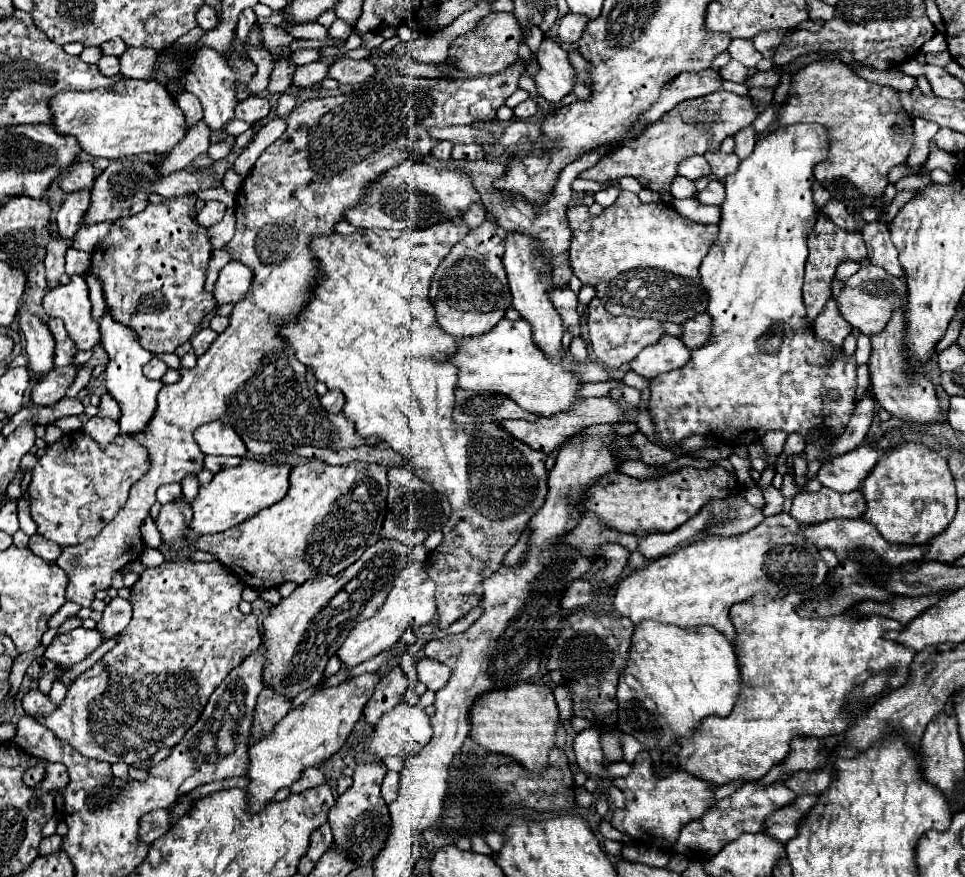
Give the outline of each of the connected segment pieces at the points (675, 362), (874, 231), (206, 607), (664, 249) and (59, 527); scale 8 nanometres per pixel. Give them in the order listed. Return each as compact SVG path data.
M664 334L660 342L644 348L634 360L632 370L640 376L654 378L662 372L682 368L692 358L692 350L682 342L682 338Z
M870 222L862 228L862 238L868 248L870 262L882 266L892 276L904 276L904 268L898 262L898 250L890 238L890 230L882 222Z
M180 560L144 570L140 580L132 586L130 602L134 614L118 644L90 670L76 676L58 710L40 722L82 756L110 764L126 762L132 766L150 758L150 752L142 748L150 738L148 730L154 730L154 752L174 748L196 724L210 694L220 686L226 674L262 642L256 616L244 616L238 610L242 590L244 584L220 562Z
M622 192L616 202L600 216L588 216L586 206L568 210L572 228L570 266L582 284L596 288L596 296L612 314L626 314L632 318L654 318L660 322L684 324L688 318L708 310L708 292L700 280L700 264L718 238L716 224L698 224L680 216L672 204L654 202L642 204L634 192Z
M82 430L64 434L32 470L28 492L30 498L34 498L30 512L38 526L38 534L62 548L96 538L124 506L130 486L140 480L146 470L148 452L130 436L116 436L108 448L100 448Z

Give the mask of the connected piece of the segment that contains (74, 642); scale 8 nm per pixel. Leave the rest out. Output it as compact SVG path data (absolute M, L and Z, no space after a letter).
M84 626L66 632L66 634L56 634L52 644L46 648L44 656L58 666L74 666L82 662L88 654L92 654L98 646L102 644L102 636L98 634L96 628L88 630Z

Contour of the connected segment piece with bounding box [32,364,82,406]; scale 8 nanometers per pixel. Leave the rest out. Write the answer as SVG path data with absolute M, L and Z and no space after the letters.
M70 364L64 368L56 368L48 372L34 388L32 388L32 400L38 406L54 406L66 396L66 390L72 386L74 378L82 370L80 364Z

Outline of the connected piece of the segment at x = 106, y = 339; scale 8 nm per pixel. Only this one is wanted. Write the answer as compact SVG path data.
M110 308L104 310L102 318L98 320L98 328L102 334L102 346L110 356L110 364L106 368L106 388L118 400L118 404L122 408L120 434L140 432L140 430L144 430L146 422L152 418L152 414L156 410L156 394L164 386L161 380L148 380L142 374L142 366L148 360L152 360L152 352L142 348L142 344L138 342L138 334L130 326L120 324L112 318Z

